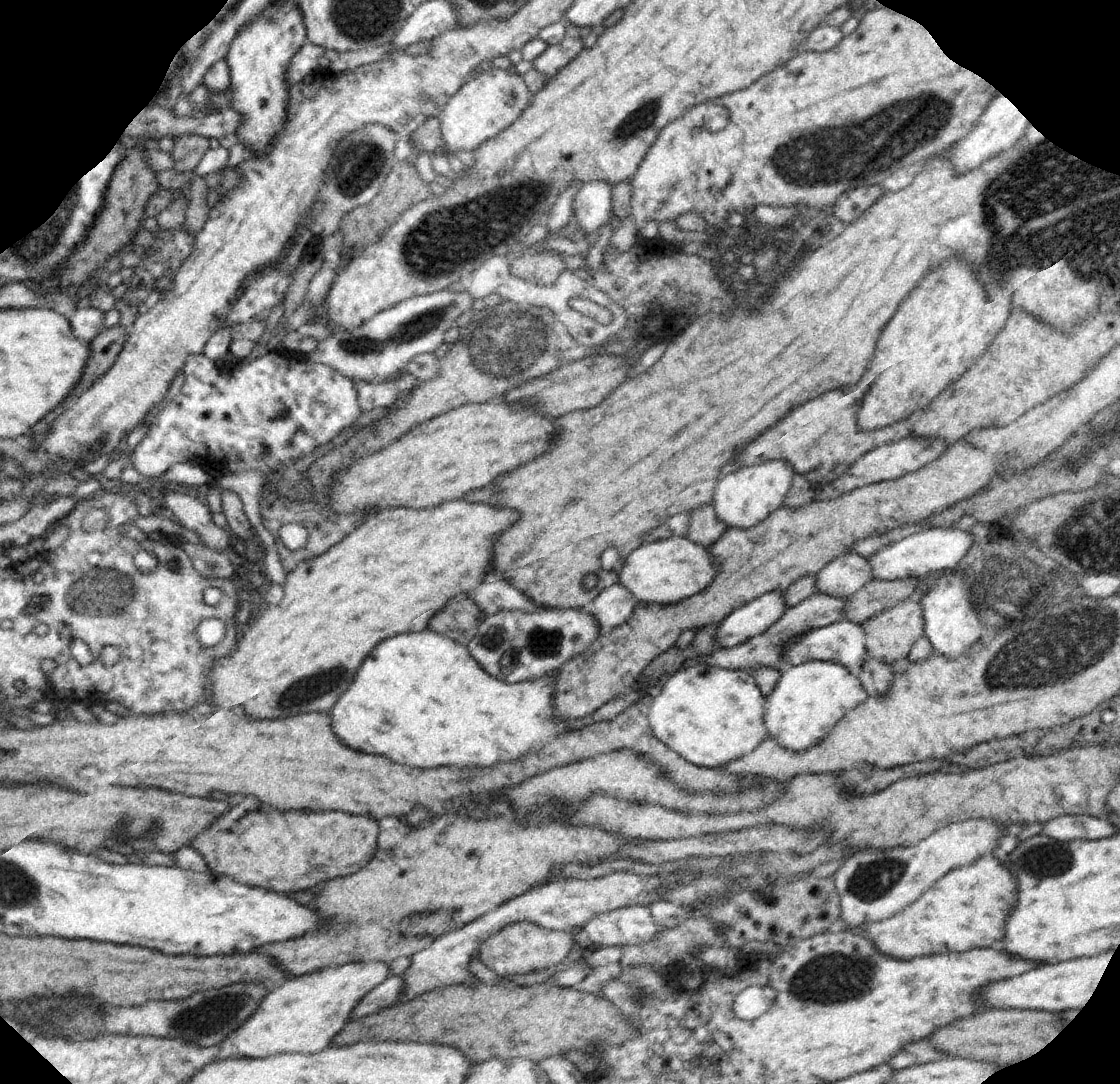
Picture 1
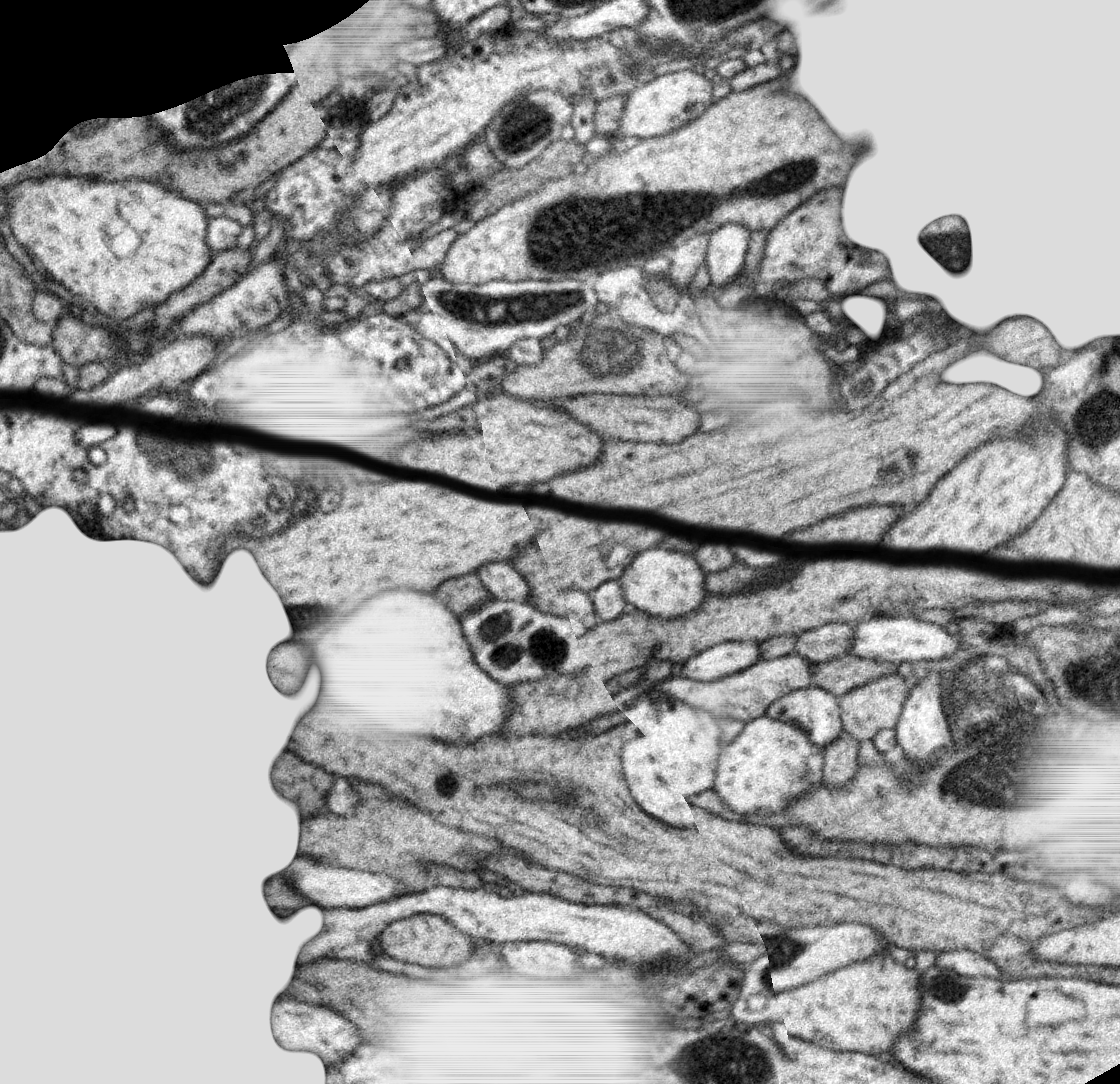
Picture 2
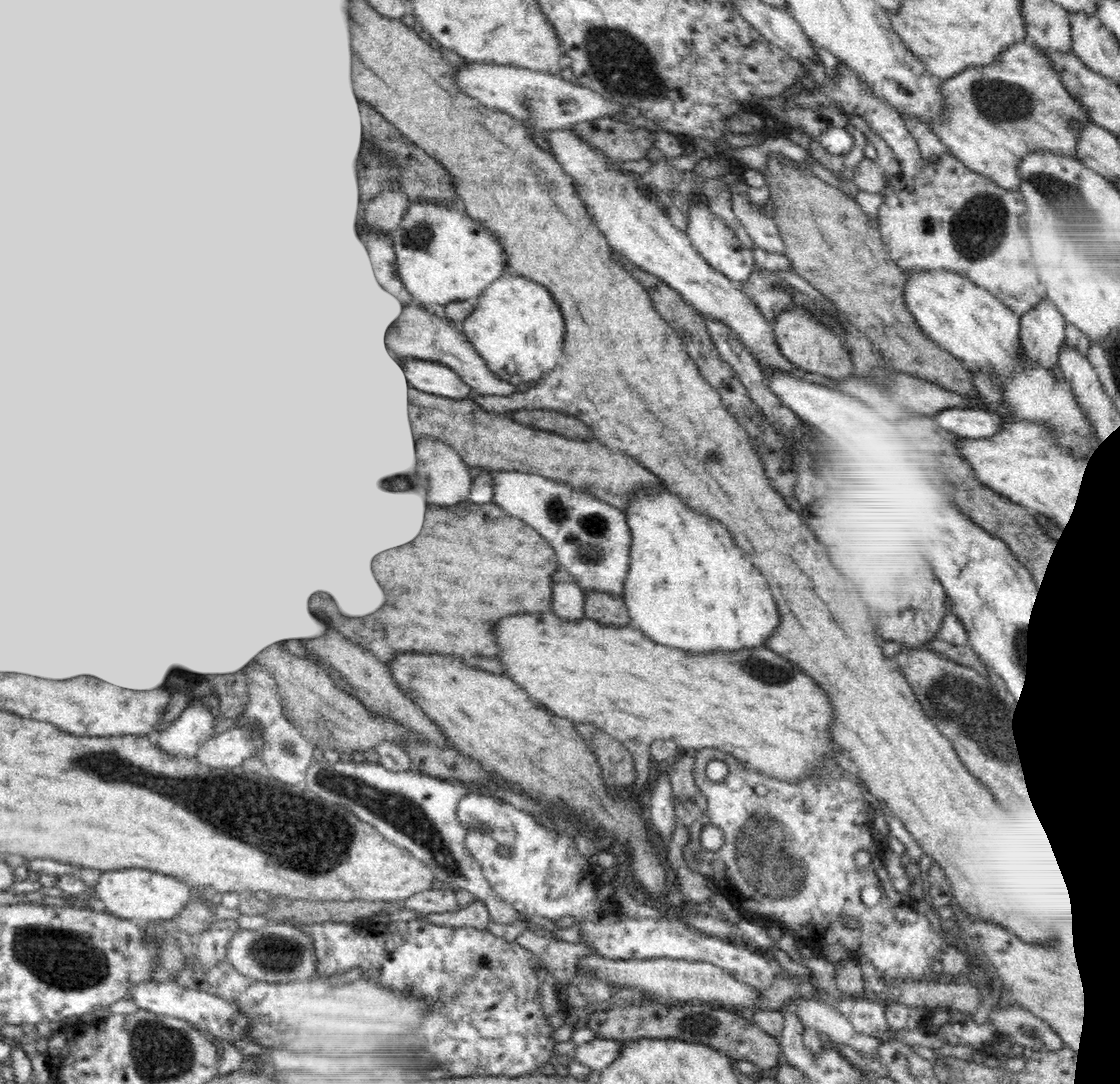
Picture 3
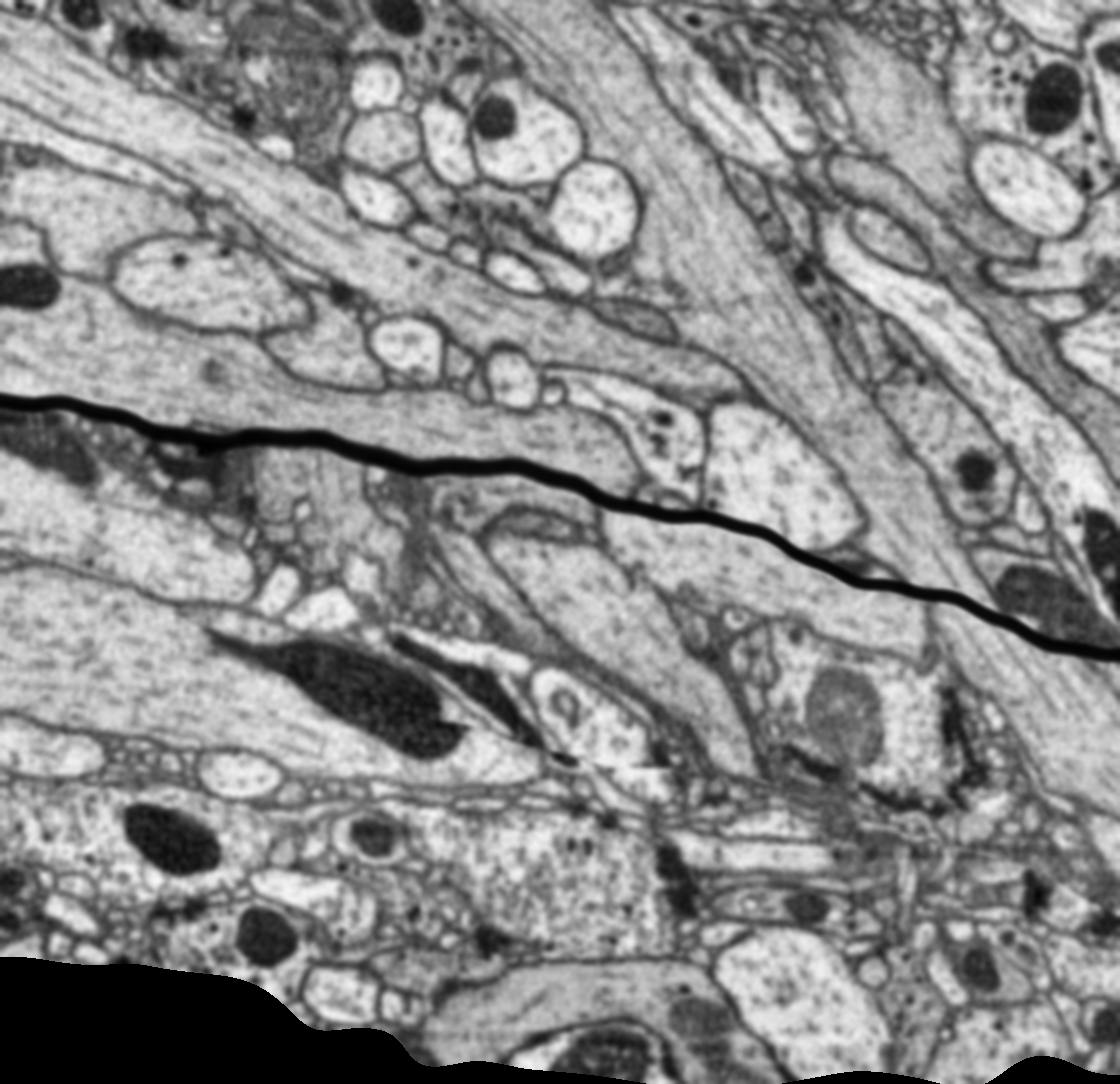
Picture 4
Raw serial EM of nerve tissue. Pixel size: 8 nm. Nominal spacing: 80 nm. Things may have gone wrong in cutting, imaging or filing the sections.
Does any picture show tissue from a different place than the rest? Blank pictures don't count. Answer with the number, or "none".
none

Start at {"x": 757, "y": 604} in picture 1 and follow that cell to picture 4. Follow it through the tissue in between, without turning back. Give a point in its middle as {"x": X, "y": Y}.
{"x": 510, "y": 270}

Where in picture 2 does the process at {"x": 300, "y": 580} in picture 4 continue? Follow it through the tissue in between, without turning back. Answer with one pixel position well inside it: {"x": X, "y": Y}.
{"x": 725, "y": 256}

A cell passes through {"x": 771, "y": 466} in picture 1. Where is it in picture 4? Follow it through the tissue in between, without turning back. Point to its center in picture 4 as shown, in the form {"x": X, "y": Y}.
{"x": 416, "y": 347}

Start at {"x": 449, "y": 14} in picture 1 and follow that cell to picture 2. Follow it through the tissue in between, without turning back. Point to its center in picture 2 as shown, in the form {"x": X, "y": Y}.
{"x": 628, "y": 9}

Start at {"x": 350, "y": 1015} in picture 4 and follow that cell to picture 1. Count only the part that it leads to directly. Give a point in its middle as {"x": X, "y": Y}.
{"x": 258, "y": 57}

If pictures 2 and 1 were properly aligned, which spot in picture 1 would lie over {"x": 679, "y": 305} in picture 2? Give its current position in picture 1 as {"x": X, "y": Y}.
{"x": 561, "y": 278}

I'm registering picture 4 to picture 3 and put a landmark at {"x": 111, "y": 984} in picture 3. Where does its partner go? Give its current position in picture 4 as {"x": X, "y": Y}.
{"x": 219, "y": 867}

